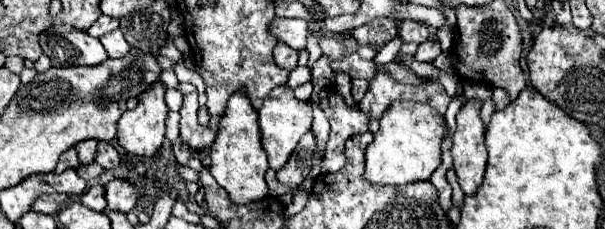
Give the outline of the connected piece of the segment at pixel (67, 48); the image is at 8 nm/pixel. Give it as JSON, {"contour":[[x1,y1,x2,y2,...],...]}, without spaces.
{"contour":[[54,25,40,33,40,47,50,57,52,67,98,65,108,59,98,39,68,25]]}

